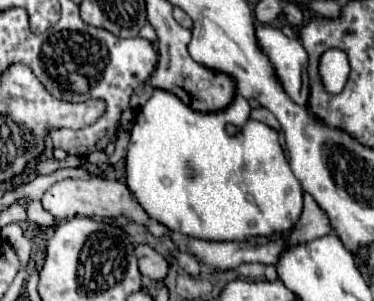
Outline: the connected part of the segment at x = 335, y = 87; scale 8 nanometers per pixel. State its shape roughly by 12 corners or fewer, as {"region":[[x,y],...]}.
{"region":[[343,50],[319,58],[319,76],[329,94],[339,94],[351,64]]}

